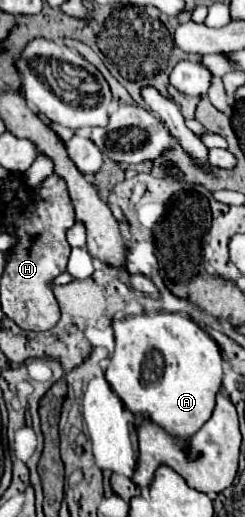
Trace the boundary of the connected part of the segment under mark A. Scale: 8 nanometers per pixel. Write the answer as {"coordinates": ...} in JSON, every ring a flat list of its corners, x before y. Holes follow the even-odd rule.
{"coordinates":[[157,312,155,316,129,316,123,320,115,320,113,330,115,352,111,354,111,364,105,370,109,386,135,418,151,418,155,424,165,428,171,438,183,440,185,450,189,450,191,436,211,418,211,412,215,408,215,396,221,388,223,358,217,342,207,336,193,318,181,316,177,312],[153,354,161,356,161,366,155,366]]}

